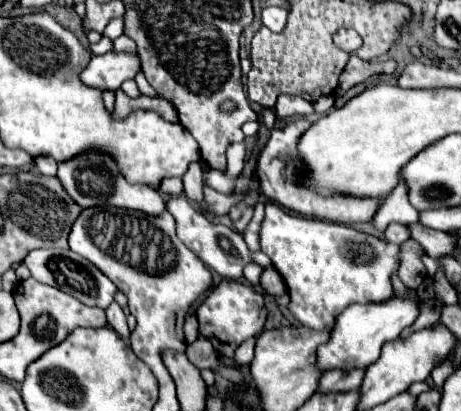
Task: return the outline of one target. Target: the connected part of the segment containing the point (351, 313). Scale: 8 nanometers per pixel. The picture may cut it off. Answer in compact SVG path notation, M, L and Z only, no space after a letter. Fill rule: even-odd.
M395 294L389 300L377 302L377 304L371 302L371 304L351 304L351 306L347 306L337 316L337 324L331 332L329 342L319 346L317 366L321 370L367 368L369 364L373 364L379 358L381 348L387 340L399 338L403 328L409 328L417 320L417 312L419 312L417 300L413 296L407 296L407 294L405 296Z

